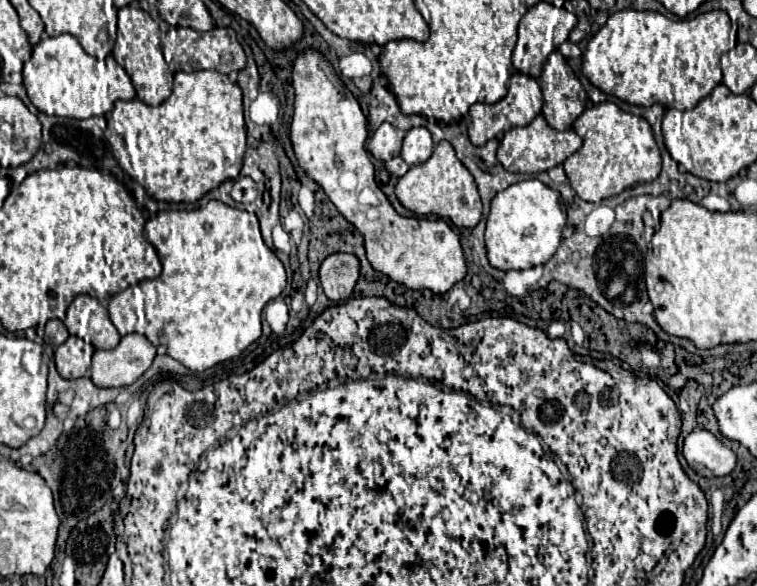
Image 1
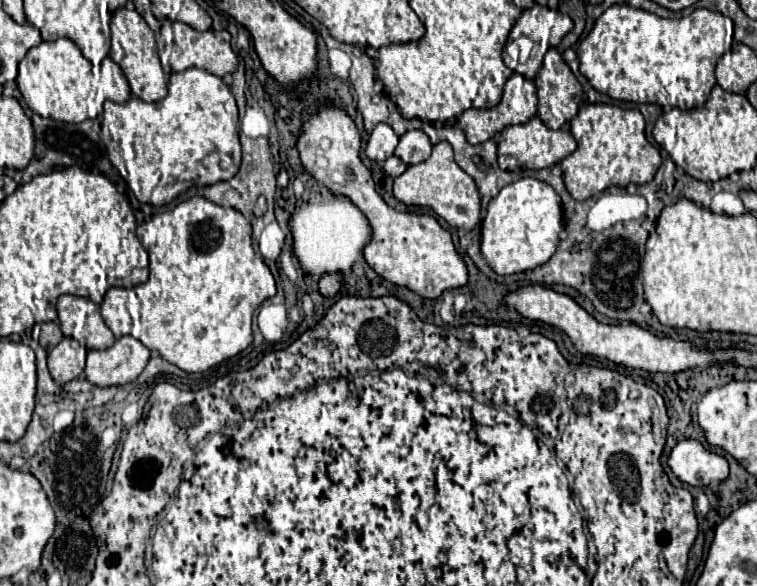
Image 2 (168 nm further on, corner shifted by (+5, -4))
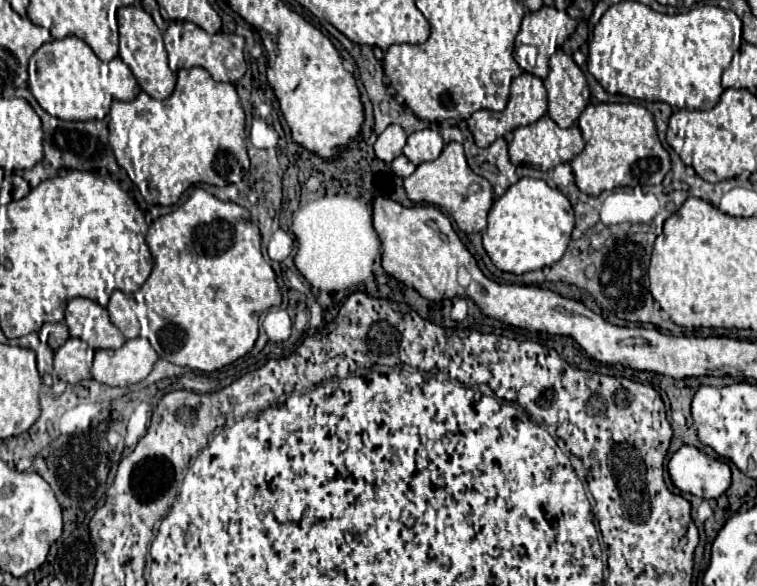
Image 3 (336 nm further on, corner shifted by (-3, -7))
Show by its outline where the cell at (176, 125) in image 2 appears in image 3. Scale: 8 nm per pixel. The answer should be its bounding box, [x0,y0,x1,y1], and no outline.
[110,68,250,206]

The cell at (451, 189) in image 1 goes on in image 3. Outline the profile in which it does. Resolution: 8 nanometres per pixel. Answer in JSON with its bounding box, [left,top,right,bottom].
[404,142,494,234]

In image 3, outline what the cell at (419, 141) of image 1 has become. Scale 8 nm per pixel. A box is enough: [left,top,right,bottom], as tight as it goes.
[404,128,444,166]

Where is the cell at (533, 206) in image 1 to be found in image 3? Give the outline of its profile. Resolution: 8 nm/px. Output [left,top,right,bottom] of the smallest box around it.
[482,178,574,274]

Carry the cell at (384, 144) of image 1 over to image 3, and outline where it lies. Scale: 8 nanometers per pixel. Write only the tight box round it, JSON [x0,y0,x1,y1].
[374,124,406,164]

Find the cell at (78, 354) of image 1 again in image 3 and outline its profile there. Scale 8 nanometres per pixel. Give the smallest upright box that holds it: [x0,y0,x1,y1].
[54,338,95,384]

